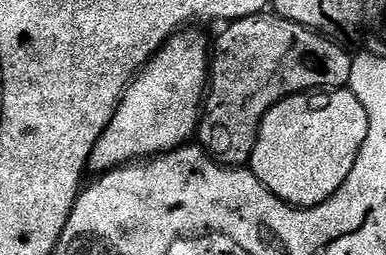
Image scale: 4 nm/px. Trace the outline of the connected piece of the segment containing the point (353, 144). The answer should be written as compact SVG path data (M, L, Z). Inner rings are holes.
M332 87L327 91L309 91L295 93L286 97L280 104L268 110L260 132L256 138L256 147L252 150L251 160L256 160L254 172L282 201L297 207L311 207L329 201L346 183L354 171L356 161L364 150L368 138L370 118L368 106L359 92L351 93L348 87Z

